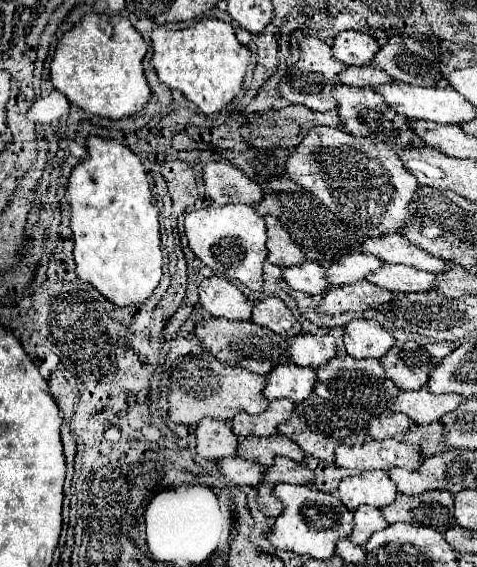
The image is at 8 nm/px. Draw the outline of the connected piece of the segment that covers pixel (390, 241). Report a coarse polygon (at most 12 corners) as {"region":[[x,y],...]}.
{"region":[[400,233],[366,237],[358,251],[384,263],[440,273],[446,269]]}

